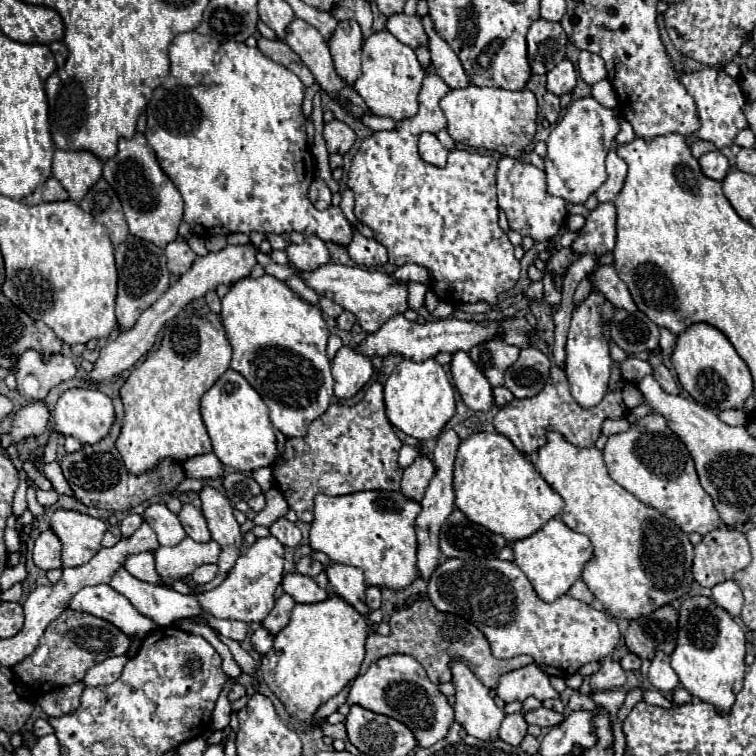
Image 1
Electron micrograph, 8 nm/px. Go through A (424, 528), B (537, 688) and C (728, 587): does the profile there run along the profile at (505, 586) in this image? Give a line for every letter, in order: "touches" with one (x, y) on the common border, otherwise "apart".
A: touches (435, 569)
B: touches (541, 669)
C: apart

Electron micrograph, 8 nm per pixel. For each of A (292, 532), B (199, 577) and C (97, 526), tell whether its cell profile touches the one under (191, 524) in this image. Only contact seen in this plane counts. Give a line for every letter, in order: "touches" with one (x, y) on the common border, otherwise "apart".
A: apart
B: apart
C: apart

